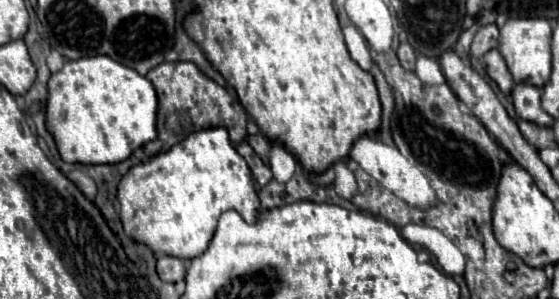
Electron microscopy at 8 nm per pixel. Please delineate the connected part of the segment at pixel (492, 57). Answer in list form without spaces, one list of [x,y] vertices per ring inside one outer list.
[[[494,48],[494,50],[490,50],[490,52],[484,56],[484,60],[486,60],[486,74],[488,74],[488,76],[500,86],[500,90],[508,96],[510,90],[512,90],[512,86],[514,86],[514,80],[512,80],[512,74],[510,74],[506,62],[504,62],[504,56]]]

